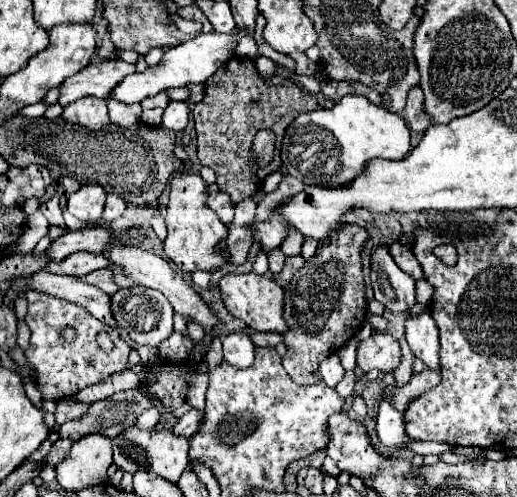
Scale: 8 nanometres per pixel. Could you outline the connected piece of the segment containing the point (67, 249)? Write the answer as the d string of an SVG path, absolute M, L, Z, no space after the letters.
M84 228L78 232L68 232L60 238L56 238L48 246L48 260L50 262L62 262L66 256L74 252L92 252L92 254L102 254L102 246L106 246L106 238L120 238L120 242L134 242L132 238L138 236L138 230L130 228L124 234L110 232L106 228Z

